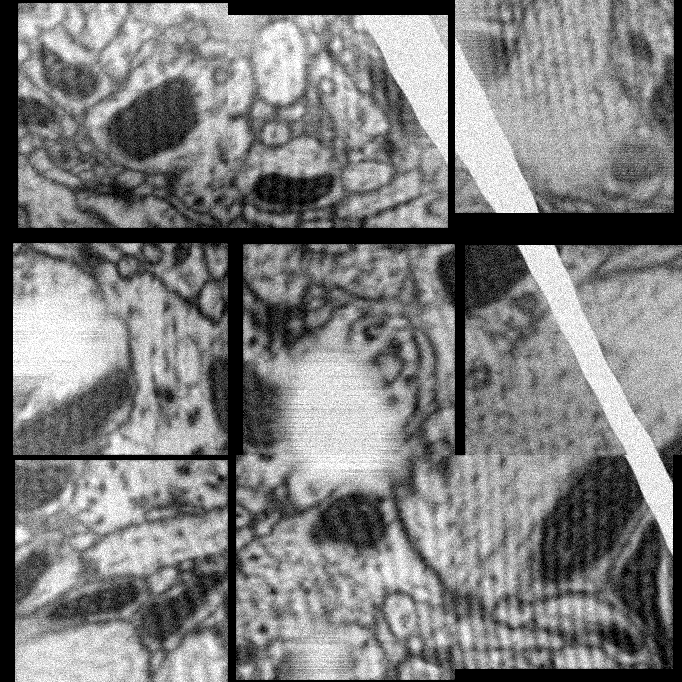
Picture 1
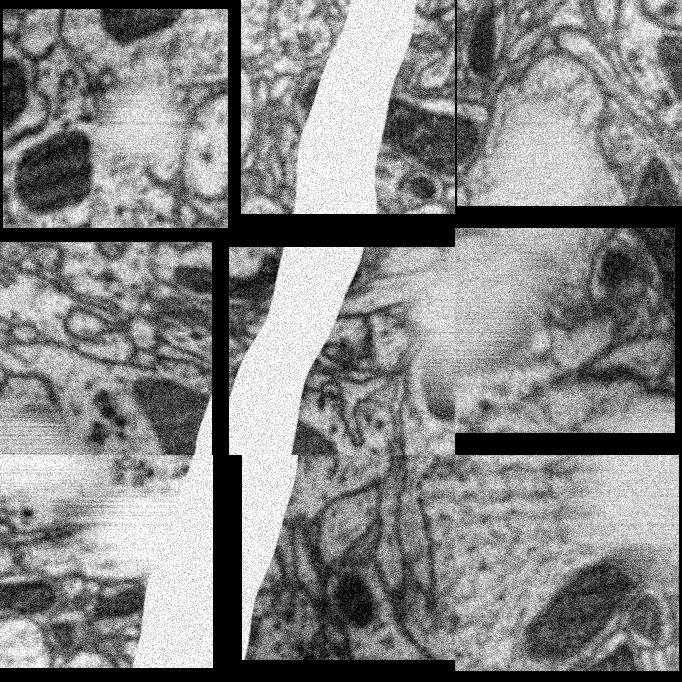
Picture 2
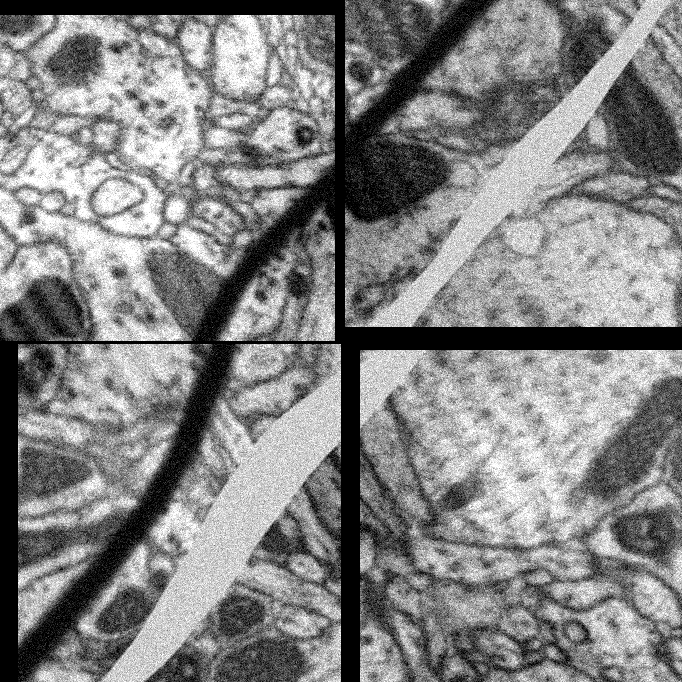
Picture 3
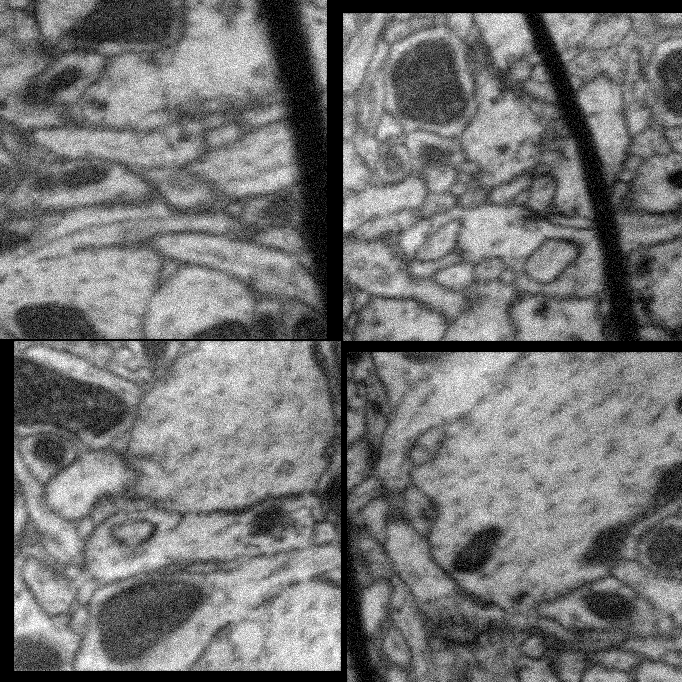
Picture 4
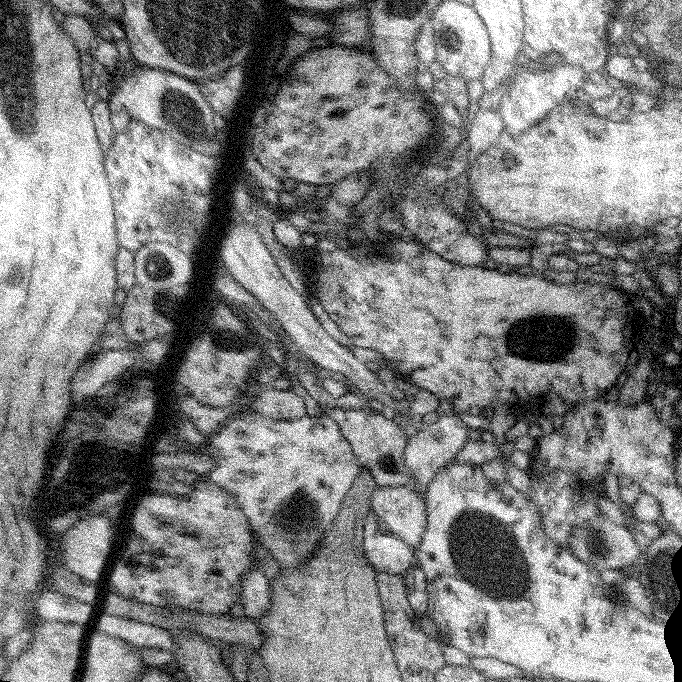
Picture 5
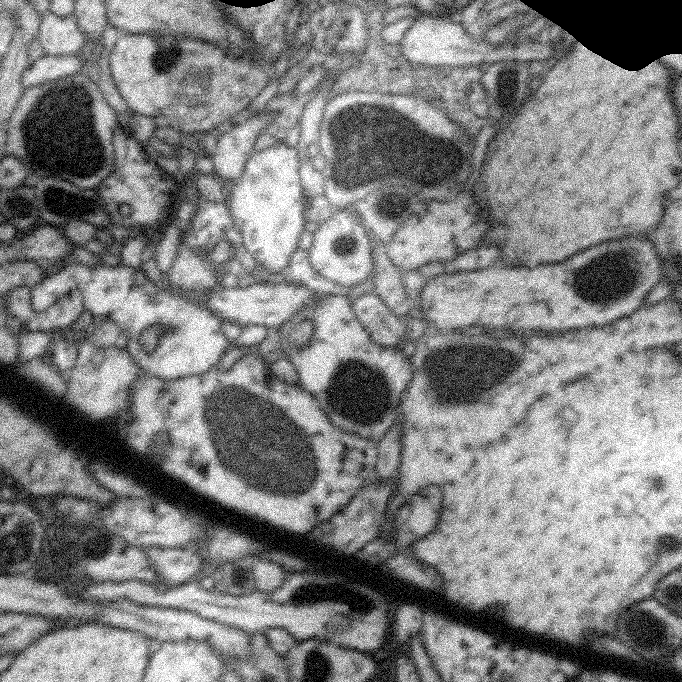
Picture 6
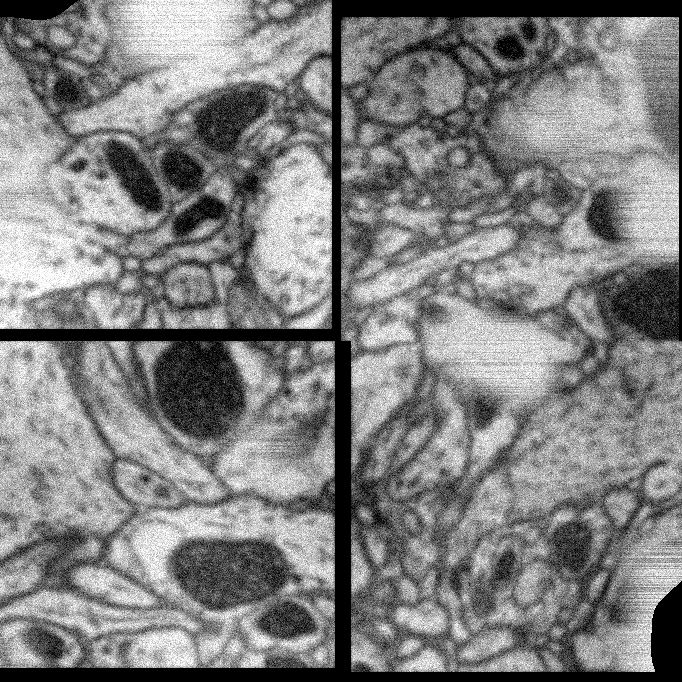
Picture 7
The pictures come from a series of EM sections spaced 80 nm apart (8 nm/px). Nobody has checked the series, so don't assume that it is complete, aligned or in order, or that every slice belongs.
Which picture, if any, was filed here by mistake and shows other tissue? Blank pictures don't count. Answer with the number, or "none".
5

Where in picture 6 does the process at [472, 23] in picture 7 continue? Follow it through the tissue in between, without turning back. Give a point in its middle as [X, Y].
[58, 36]

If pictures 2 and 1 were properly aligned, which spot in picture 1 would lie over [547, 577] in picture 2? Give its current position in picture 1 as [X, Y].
[576, 456]

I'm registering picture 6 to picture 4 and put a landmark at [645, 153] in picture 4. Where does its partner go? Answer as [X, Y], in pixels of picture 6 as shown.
[309, 220]

